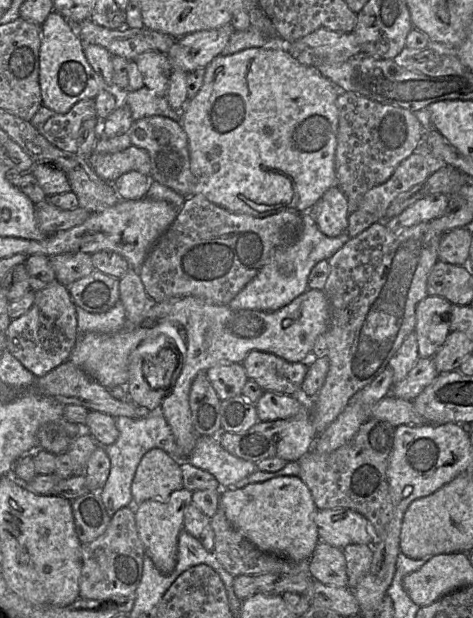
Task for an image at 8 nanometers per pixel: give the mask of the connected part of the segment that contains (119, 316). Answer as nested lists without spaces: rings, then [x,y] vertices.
[[[120,300],[104,313],[90,313],[75,307],[79,335],[87,332],[111,334],[126,327],[125,308]]]

